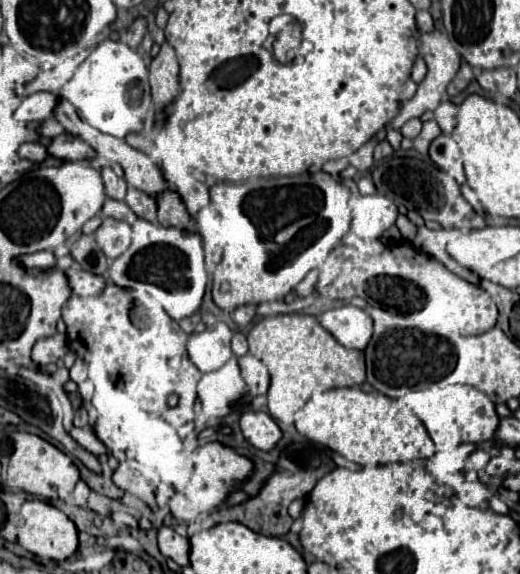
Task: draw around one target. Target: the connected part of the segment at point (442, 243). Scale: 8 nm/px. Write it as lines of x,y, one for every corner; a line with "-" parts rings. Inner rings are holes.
424,225
418,229
418,235
416,235
416,239
414,239
414,245
416,245
416,249
420,249
420,251
424,251
424,253
428,253
428,255
432,255
432,257
436,257
440,263
444,263
452,273
456,273
458,277
462,277
462,279
466,279
468,283
472,283
472,285
480,285
480,277
476,275
476,273
472,273
470,269
466,269
466,267
462,267
462,265
458,265
448,253
446,253
446,237
440,233
440,231
430,231
430,229
426,229

